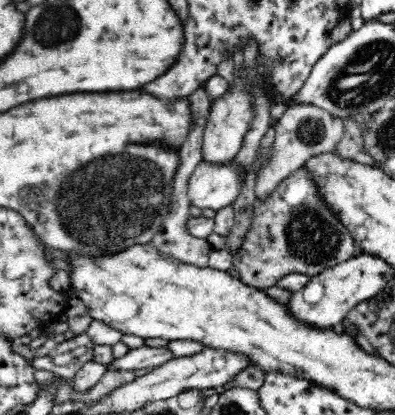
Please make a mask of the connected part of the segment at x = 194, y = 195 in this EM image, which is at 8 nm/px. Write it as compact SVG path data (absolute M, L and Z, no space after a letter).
M202 160L188 180L188 197L193 206L216 212L233 204L246 180L247 171L232 161L215 164Z

